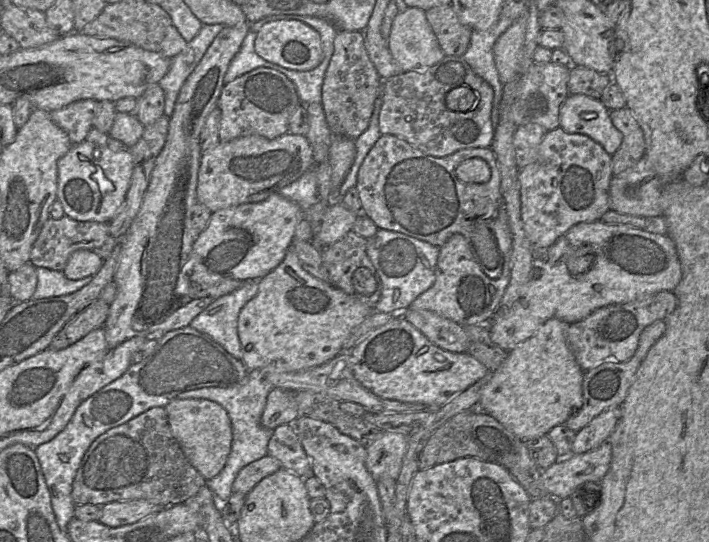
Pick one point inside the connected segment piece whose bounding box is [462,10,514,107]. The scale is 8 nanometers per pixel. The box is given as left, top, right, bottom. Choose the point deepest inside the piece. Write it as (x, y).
(479, 55)

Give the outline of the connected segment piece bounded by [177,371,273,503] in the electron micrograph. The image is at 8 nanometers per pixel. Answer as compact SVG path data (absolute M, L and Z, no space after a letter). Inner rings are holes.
M249 371L247 380L239 385L219 388L209 387L200 391L187 391L181 393L179 399L206 399L220 404L228 413L232 424L233 440L231 452L226 465L214 478L206 480L206 484L220 502L226 502L233 493L233 483L242 468L257 461L268 453L268 444L273 435L273 430L265 428L261 423L267 397L273 388L260 378L259 373Z

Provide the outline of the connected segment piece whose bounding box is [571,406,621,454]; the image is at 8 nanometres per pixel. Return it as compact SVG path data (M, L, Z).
M620 406L609 408L579 430L571 447L571 454L582 454L607 441L621 416Z

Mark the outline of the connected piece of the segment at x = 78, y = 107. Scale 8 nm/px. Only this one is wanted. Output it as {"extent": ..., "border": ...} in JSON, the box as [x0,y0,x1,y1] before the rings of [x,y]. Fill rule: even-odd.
{"extent":[50,99,97,144],"border":[[[86,99],[53,110],[50,112],[50,117],[56,125],[67,133],[73,144],[78,144],[85,140],[92,128],[92,119],[96,110],[97,102]]]}

